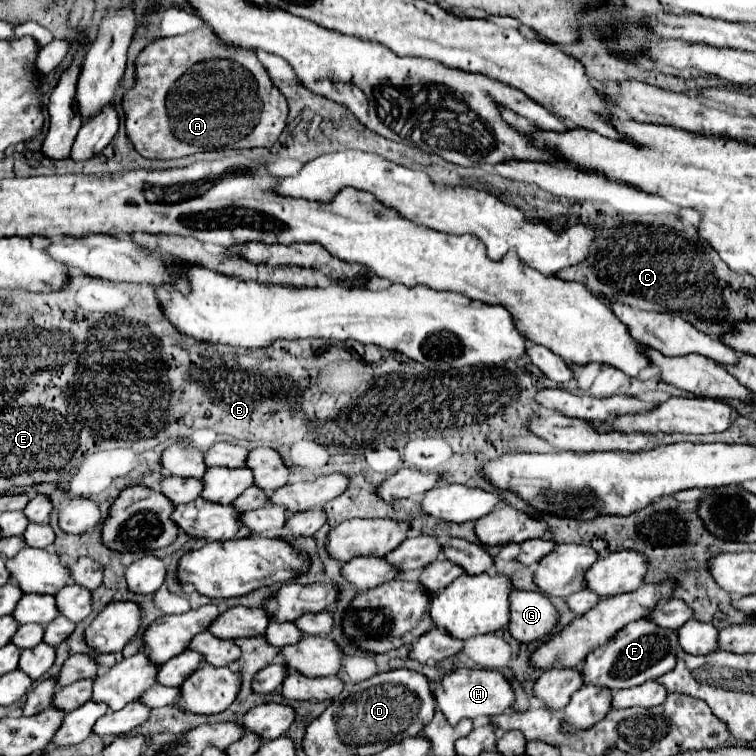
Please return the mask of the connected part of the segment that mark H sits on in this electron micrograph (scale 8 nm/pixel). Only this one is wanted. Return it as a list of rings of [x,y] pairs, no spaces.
[[[456,669],[444,675],[438,689],[434,689],[436,705],[446,715],[450,725],[456,725],[460,719],[476,719],[476,717],[496,717],[502,715],[504,709],[512,707],[516,701],[516,693],[510,681],[492,669]]]

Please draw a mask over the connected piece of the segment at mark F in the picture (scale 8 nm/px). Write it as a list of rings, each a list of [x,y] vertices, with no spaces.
[[[640,619],[618,631],[608,643],[602,647],[594,649],[588,657],[586,663],[582,665],[582,675],[584,683],[594,683],[608,687],[612,691],[626,689],[626,687],[636,687],[642,685],[648,679],[658,679],[664,673],[672,671],[678,661],[678,633],[666,627],[660,627],[648,619]]]

